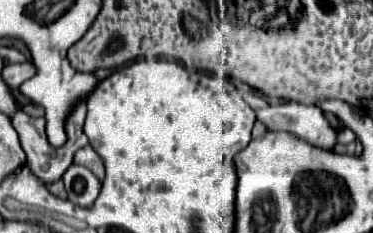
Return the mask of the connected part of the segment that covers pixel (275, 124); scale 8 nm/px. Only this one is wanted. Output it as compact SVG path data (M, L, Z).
M280 104L256 110L256 118L268 130L288 130L308 140L310 144L332 150L336 146L336 130L328 124L318 106L302 104Z

